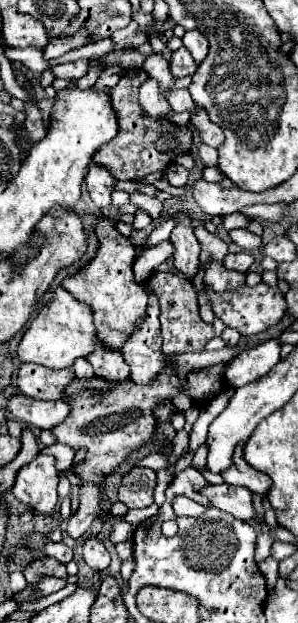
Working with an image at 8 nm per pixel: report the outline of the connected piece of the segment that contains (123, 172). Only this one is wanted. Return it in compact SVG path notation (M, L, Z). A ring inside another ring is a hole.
M142 68L128 70L122 74L122 80L110 92L120 128L114 140L104 144L96 152L94 162L108 168L116 180L142 180L148 174L164 172L176 156L188 154L192 150L192 130L188 126L178 126L168 118L152 118L140 108L138 88L146 78L148 72Z

